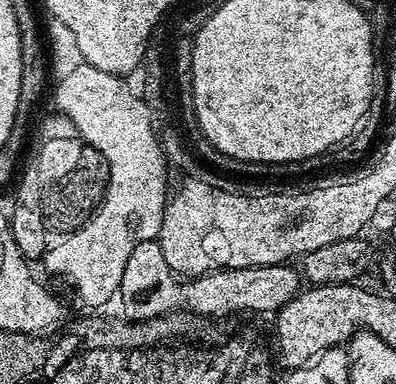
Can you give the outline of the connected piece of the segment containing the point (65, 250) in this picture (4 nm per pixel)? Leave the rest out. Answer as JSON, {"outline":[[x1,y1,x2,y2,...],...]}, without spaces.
{"outline":[[80,62,77,68,72,68,60,80,56,88,55,111,64,115,72,123,73,129,93,148,94,153,109,163,109,178,104,196,97,203,95,211,84,225,77,227,72,235,57,239,45,251,42,265,52,276,65,276,76,287,76,292,88,304,104,304,115,297,122,282,122,272,126,260,130,257,133,245,138,240,136,224,143,220,159,221,156,208,163,211,165,205,160,201,160,157,163,150,157,140,157,129,152,128,153,117,148,105,139,95,136,96,124,85,125,81,104,70]]}

